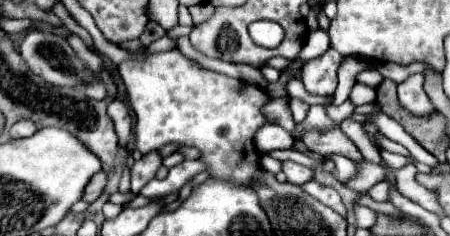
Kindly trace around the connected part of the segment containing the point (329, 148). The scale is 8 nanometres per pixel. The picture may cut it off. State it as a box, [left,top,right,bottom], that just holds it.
[302,129,364,161]

